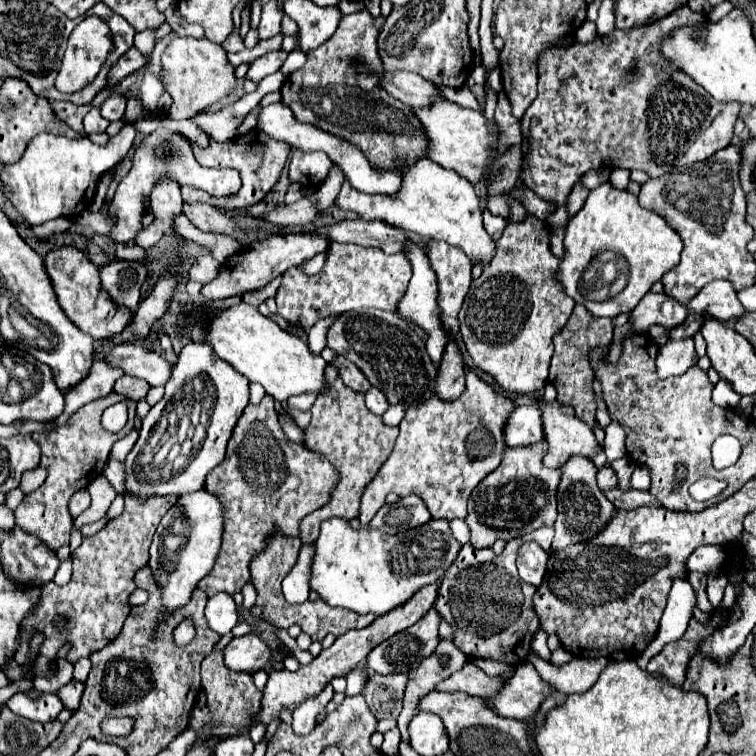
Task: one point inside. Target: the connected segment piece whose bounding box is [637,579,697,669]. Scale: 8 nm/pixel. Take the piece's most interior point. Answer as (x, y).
(679, 610)

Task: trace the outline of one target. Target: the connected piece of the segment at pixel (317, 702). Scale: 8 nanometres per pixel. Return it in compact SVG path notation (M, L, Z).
M327 685L319 695L311 697L311 699L305 699L305 703L301 703L293 711L293 723L291 723L291 727L293 727L293 731L297 735L307 735L307 733L311 733L317 727L315 719L325 709L325 705L331 701L333 693L335 693L333 687Z

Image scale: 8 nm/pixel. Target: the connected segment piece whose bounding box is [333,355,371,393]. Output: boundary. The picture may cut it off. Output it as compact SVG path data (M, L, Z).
M337 355L337 359L335 359L333 365L339 369L341 379L343 379L343 383L345 383L347 387L351 387L351 389L355 389L355 391L361 391L361 393L365 393L365 391L371 387L371 383L361 375L361 371L359 371L355 365L351 365L351 361L347 361L345 357Z

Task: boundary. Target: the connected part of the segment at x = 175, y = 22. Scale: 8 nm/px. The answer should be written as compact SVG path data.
M175 3L164 12L164 15L166 22L179 36L192 36L198 39L205 37L204 30L201 26L189 24L184 20Z

